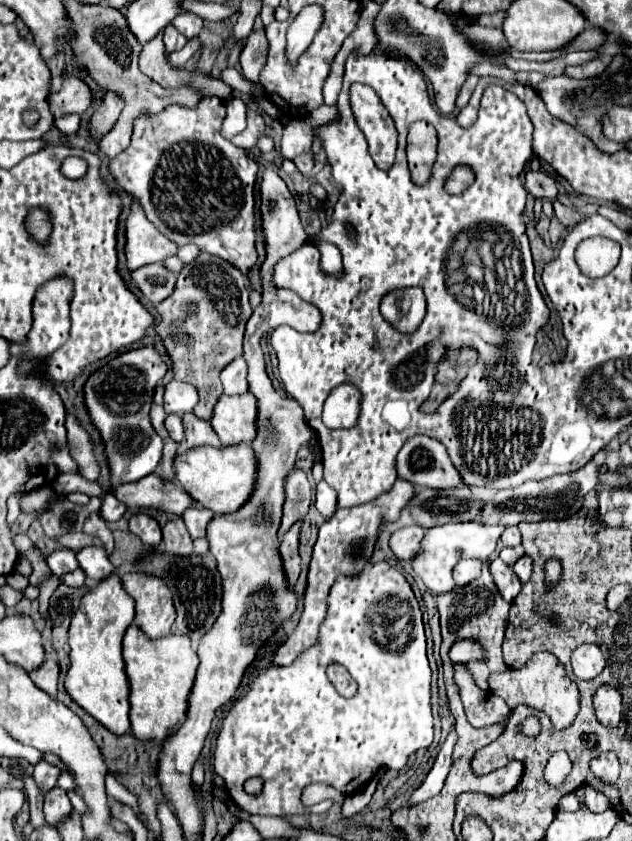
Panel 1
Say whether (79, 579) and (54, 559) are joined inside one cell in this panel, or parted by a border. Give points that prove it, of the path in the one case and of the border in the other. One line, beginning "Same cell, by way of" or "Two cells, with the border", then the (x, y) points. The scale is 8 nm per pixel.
Two cells, with the border (60, 578), (63, 577), (63, 575), (66, 575), (67, 573), (72, 573), (73, 571), (75, 571), (75, 569), (80, 568)

